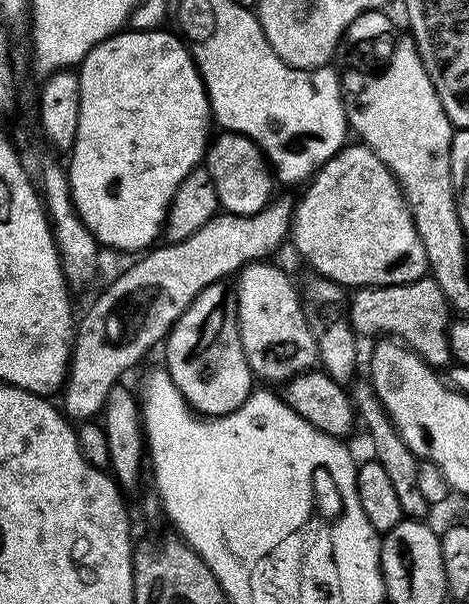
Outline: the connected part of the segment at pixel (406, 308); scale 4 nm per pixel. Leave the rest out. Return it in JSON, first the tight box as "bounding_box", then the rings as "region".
{"bounding_box":[348,276,452,368],"region":[[[427,276],[395,286],[363,286],[351,294],[354,295],[351,296],[350,302],[348,298],[348,317],[355,335],[389,336],[415,350],[429,366],[443,368],[442,366],[451,365],[452,307],[446,301],[440,284],[436,284],[433,278]]]}

